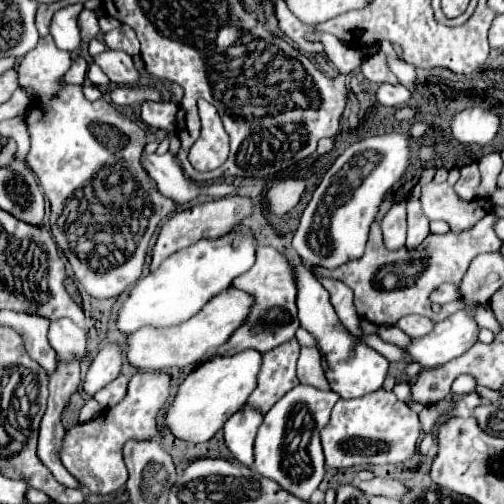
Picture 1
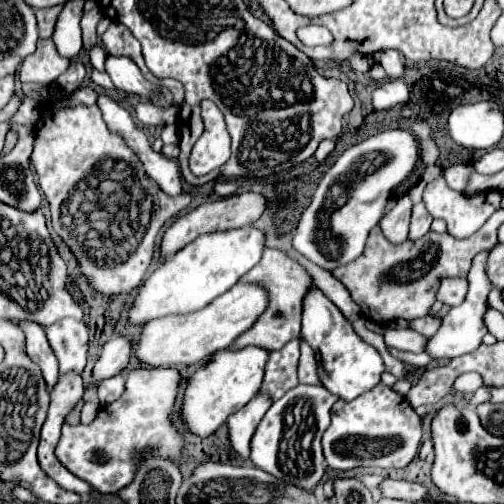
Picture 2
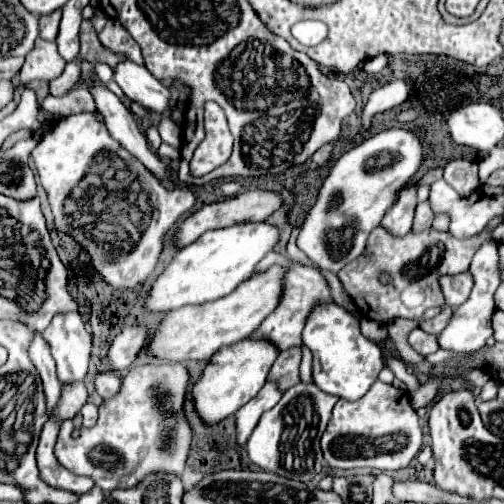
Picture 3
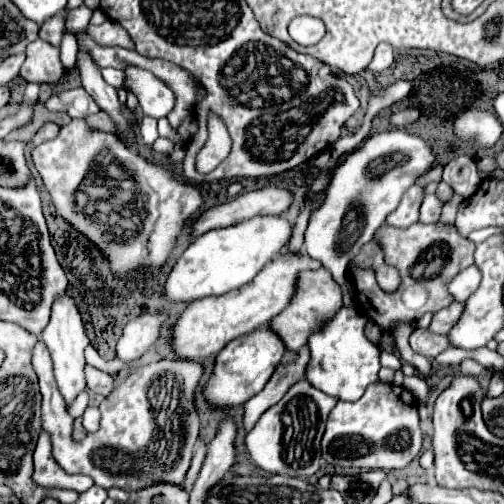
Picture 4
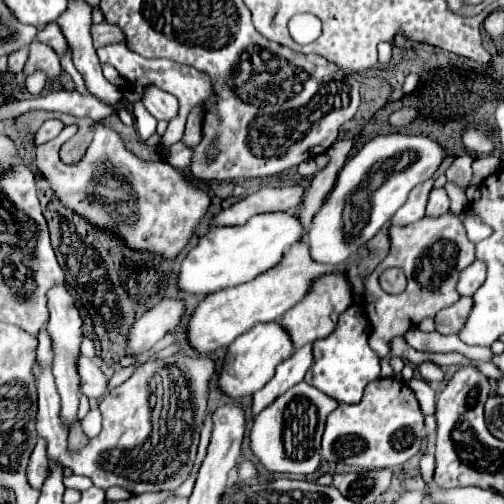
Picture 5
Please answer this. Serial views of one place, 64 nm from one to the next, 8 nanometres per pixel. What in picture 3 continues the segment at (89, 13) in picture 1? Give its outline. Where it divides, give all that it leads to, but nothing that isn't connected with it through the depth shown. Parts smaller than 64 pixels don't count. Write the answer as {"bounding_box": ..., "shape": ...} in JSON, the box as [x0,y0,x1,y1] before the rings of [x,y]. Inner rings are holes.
{"bounding_box":[79,20,128,66],"shape":[[[91,20],[82,21],[79,40],[79,56],[81,59],[88,60],[92,66],[96,66],[96,64],[100,64],[100,62],[104,62],[104,64],[108,64],[108,66],[116,66],[116,64],[128,60],[126,54],[116,54],[116,52],[104,48],[104,46],[100,44],[97,32],[92,28]]]}

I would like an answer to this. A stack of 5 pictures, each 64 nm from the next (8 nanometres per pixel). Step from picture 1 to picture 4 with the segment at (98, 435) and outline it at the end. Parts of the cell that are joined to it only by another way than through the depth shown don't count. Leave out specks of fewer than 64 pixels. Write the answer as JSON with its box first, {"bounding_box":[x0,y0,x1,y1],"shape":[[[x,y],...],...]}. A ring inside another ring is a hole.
{"bounding_box":[32,342,204,490],"shape":[[[38,342],[34,348],[32,356],[34,370],[40,380],[40,394],[42,394],[42,430],[50,434],[52,440],[52,456],[56,464],[66,470],[68,474],[86,474],[94,480],[96,486],[100,488],[122,488],[122,490],[142,490],[160,482],[166,484],[182,484],[190,460],[192,460],[192,450],[198,440],[198,410],[194,406],[194,392],[200,384],[200,378],[204,374],[204,366],[194,360],[162,360],[156,364],[148,364],[138,368],[136,372],[130,372],[126,380],[122,380],[110,396],[106,396],[99,406],[101,413],[100,430],[94,433],[88,433],[82,442],[74,442],[72,438],[72,417],[66,410],[65,401],[58,392],[58,386],[54,376],[52,376],[52,360],[48,356],[46,344]],[[172,372],[178,378],[178,384],[184,392],[182,406],[186,406],[186,424],[188,426],[188,444],[182,446],[178,460],[162,468],[154,462],[154,456],[148,452],[148,444],[154,440],[154,416],[150,410],[148,402],[148,388],[154,376],[162,376]]]}

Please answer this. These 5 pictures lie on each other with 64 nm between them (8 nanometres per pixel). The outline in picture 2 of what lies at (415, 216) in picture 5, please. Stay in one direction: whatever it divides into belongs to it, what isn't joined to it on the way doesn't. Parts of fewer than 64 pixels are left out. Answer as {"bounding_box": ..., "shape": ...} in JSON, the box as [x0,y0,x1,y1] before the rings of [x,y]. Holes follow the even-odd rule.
{"bounding_box":[380,194,412,242],"shape":[[[408,194],[398,198],[396,206],[380,220],[380,228],[384,236],[394,242],[404,242],[408,238],[408,224],[412,218],[412,200]]]}

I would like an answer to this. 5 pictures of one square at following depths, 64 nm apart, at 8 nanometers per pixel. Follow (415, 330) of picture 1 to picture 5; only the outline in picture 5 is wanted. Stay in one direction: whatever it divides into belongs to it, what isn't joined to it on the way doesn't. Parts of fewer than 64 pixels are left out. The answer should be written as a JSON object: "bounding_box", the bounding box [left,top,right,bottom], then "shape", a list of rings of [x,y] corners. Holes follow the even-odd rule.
{"bounding_box":[434,296,474,334],"shape":[[[464,296],[460,298],[456,304],[452,304],[450,308],[444,308],[440,314],[436,314],[434,318],[434,324],[436,324],[436,330],[440,334],[458,334],[468,316],[470,316],[470,310],[472,310],[472,304],[474,300],[470,296]]]}

